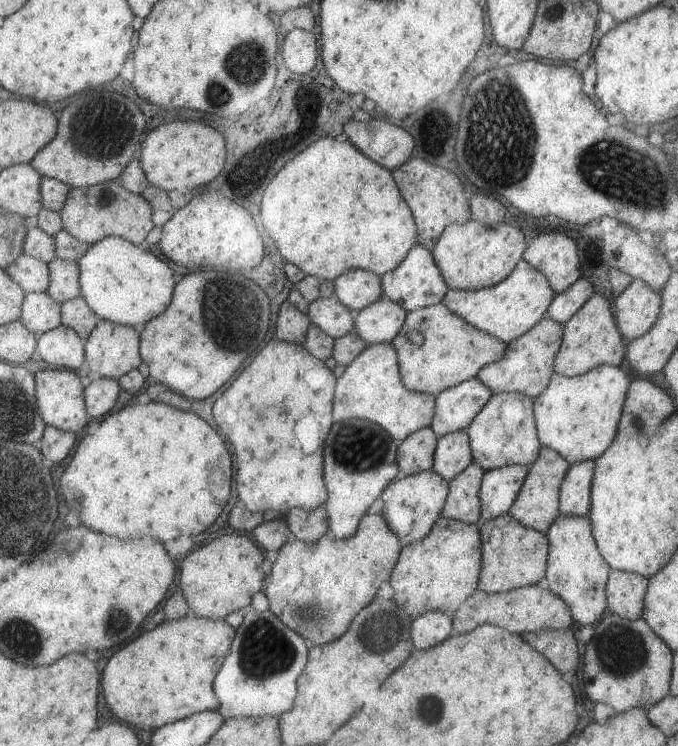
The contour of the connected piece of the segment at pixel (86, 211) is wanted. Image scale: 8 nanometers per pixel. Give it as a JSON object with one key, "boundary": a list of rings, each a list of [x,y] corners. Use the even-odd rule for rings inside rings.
{"boundary":[[[109,181],[89,188],[71,189],[70,197],[60,213],[64,229],[88,245],[94,245],[105,237],[115,235],[136,245],[145,246],[149,242],[149,232],[155,228],[153,211],[153,206],[142,194],[132,193],[119,181]]]}

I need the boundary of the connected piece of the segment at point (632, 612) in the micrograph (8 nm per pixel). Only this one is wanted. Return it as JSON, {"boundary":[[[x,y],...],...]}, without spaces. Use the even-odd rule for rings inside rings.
{"boundary":[[[611,569],[606,580],[607,612],[630,621],[641,618],[647,585],[641,575]]]}

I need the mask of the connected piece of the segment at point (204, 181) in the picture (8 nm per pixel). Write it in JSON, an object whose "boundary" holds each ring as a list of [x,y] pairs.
{"boundary":[[[189,119],[163,124],[153,129],[145,136],[140,152],[140,161],[150,184],[167,192],[177,190],[181,194],[191,195],[200,187],[205,187],[219,176],[219,172],[225,168],[225,162],[227,162],[227,143],[224,134],[209,124],[193,122]]]}

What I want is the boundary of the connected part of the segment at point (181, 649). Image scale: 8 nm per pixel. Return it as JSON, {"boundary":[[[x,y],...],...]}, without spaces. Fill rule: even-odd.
{"boundary":[[[193,613],[173,622],[165,620],[155,630],[129,642],[107,662],[103,673],[107,706],[128,724],[156,730],[203,711],[218,710],[221,701],[214,682],[237,632],[226,619],[208,619]]]}

